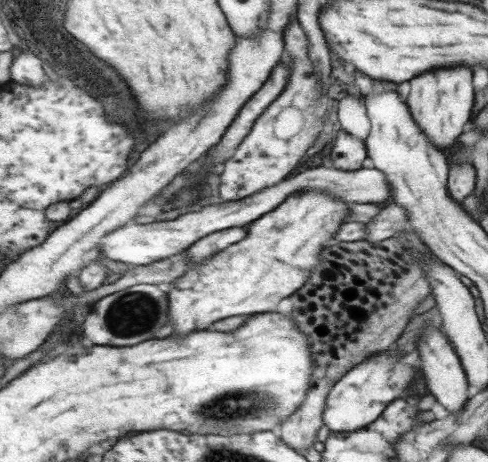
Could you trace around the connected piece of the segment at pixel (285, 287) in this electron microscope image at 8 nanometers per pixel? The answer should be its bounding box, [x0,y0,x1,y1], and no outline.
[167,192,350,334]

